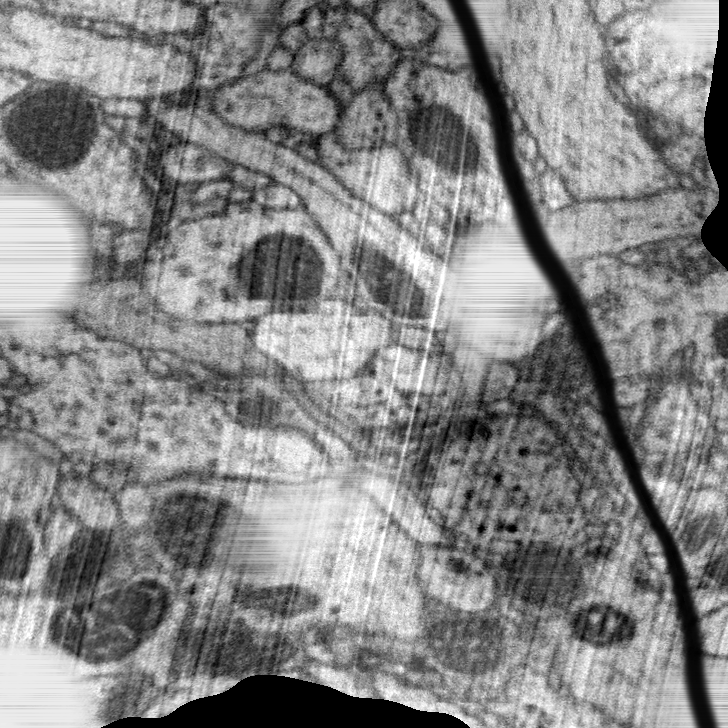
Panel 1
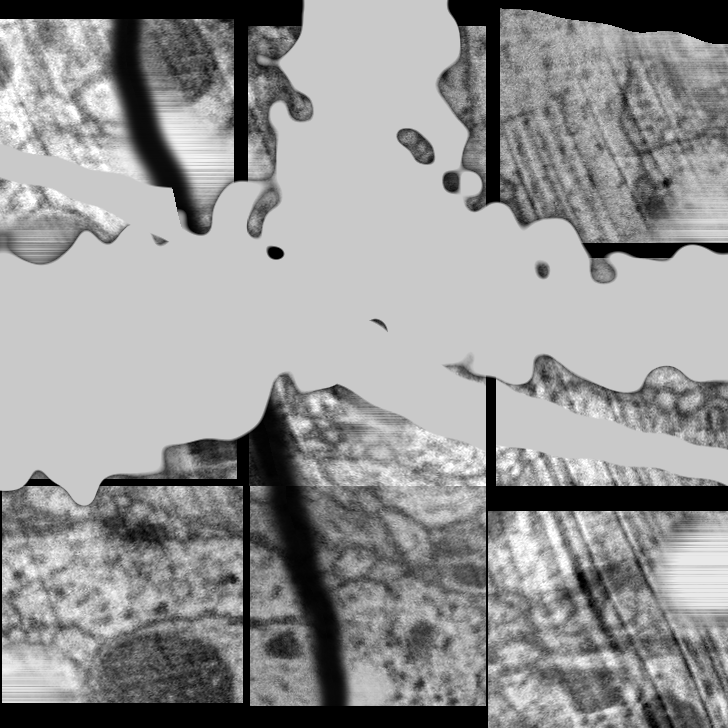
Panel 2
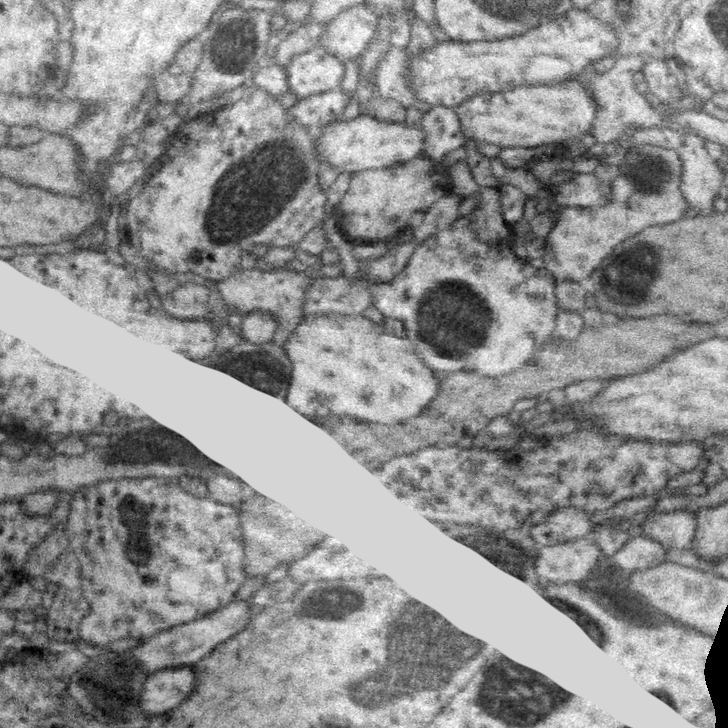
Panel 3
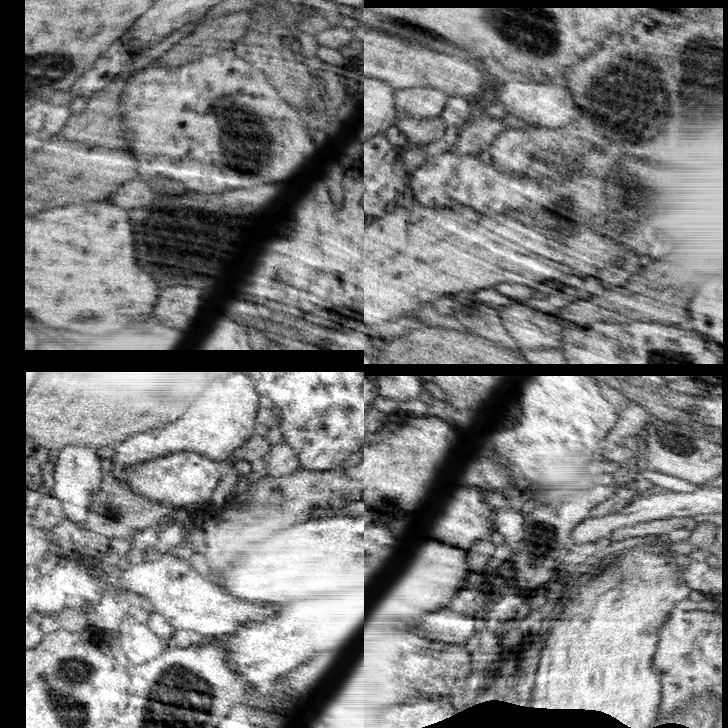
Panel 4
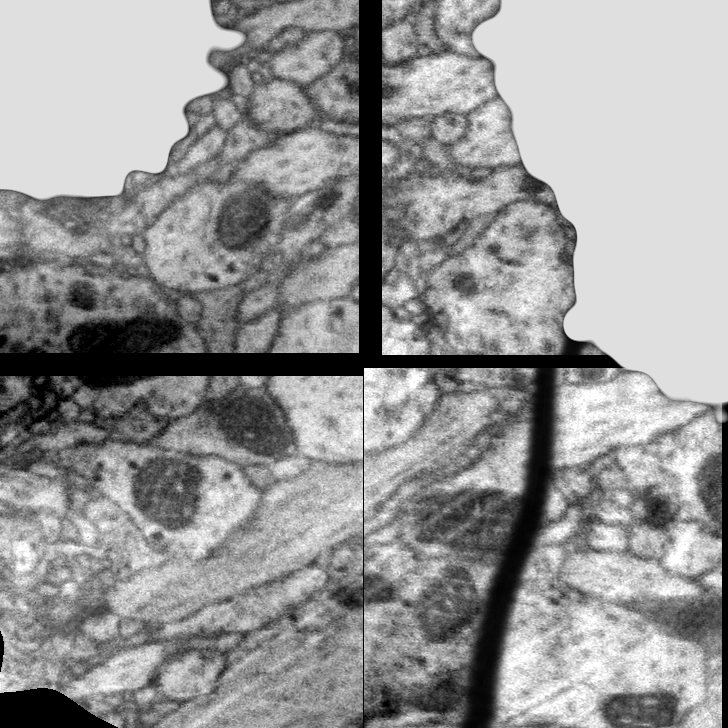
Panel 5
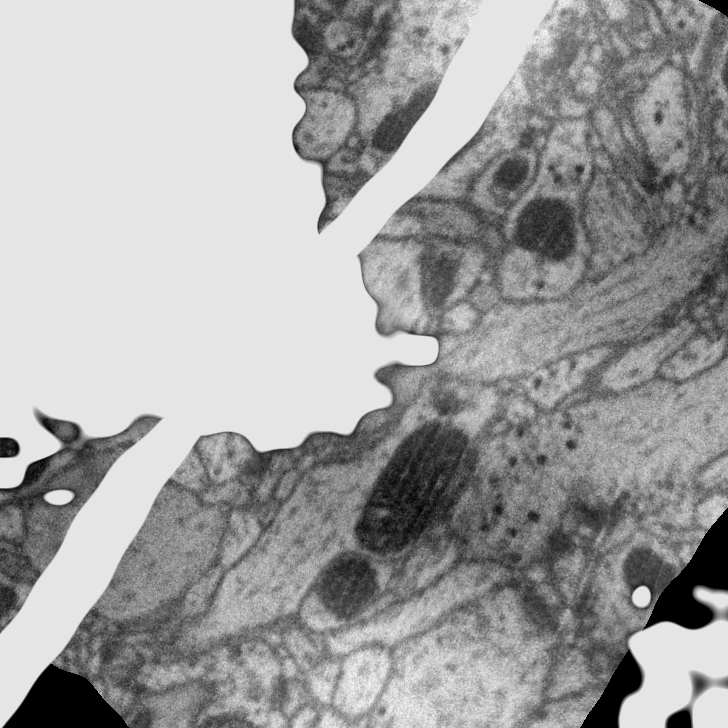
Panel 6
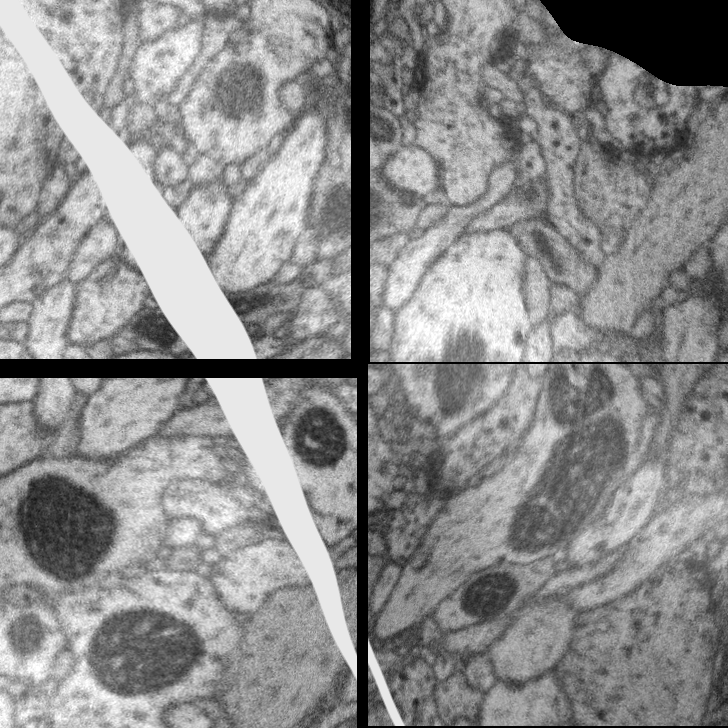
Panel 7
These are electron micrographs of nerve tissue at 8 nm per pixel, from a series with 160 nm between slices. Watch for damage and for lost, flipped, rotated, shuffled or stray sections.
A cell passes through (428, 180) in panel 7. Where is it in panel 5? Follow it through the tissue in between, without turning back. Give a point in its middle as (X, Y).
(213, 236)

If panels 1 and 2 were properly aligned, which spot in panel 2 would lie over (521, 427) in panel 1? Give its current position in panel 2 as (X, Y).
(394, 601)

